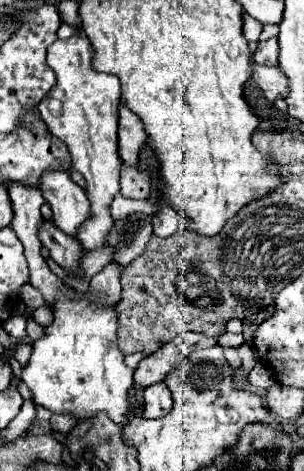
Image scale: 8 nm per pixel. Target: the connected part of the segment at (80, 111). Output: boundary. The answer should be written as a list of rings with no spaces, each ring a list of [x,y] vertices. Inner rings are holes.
[[[73,35],[65,41],[55,41],[49,51],[47,51],[47,63],[49,67],[55,71],[57,83],[55,87],[47,93],[45,99],[41,99],[37,111],[43,117],[43,121],[47,123],[49,131],[59,137],[61,141],[67,143],[69,153],[71,153],[71,167],[75,171],[79,171],[85,179],[87,179],[87,197],[91,201],[91,211],[93,217],[83,223],[83,227],[79,229],[79,243],[83,245],[85,251],[93,251],[105,245],[105,237],[113,225],[113,217],[109,213],[109,203],[113,199],[115,193],[119,193],[119,173],[121,173],[121,159],[117,155],[117,109],[119,109],[119,79],[111,77],[107,73],[95,73],[91,69],[91,45],[87,45],[87,37],[85,35]]]

